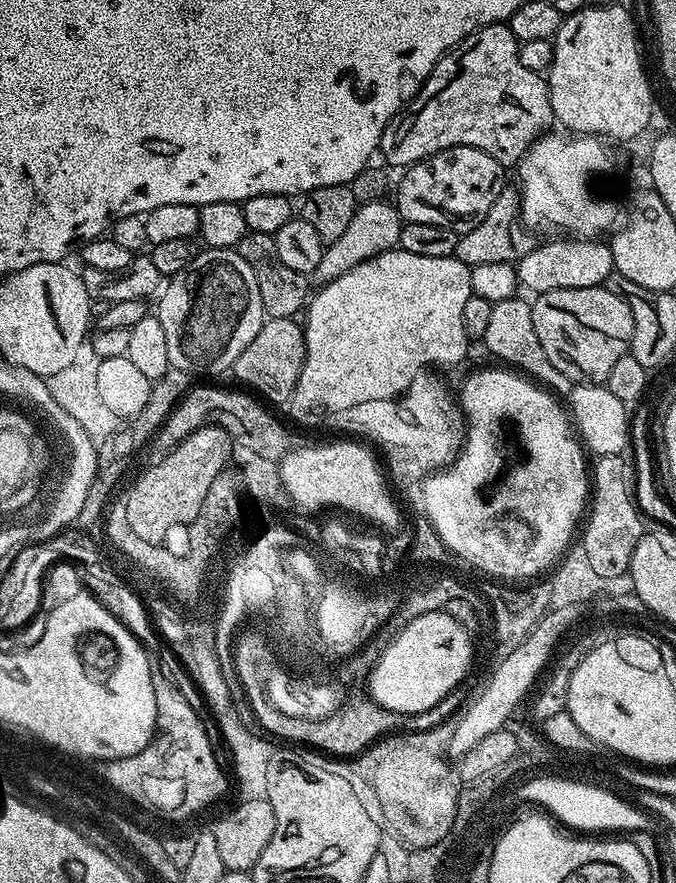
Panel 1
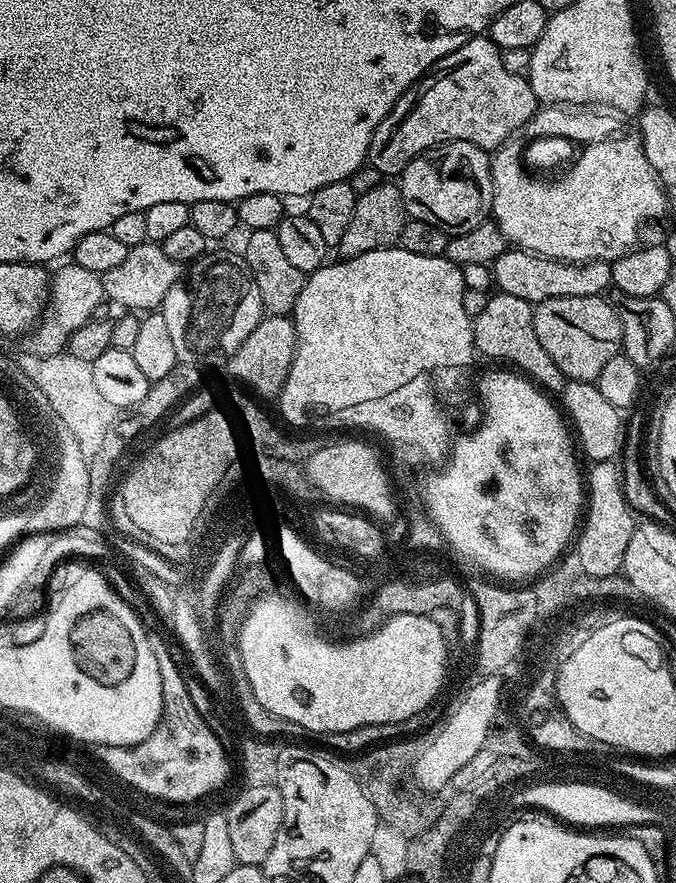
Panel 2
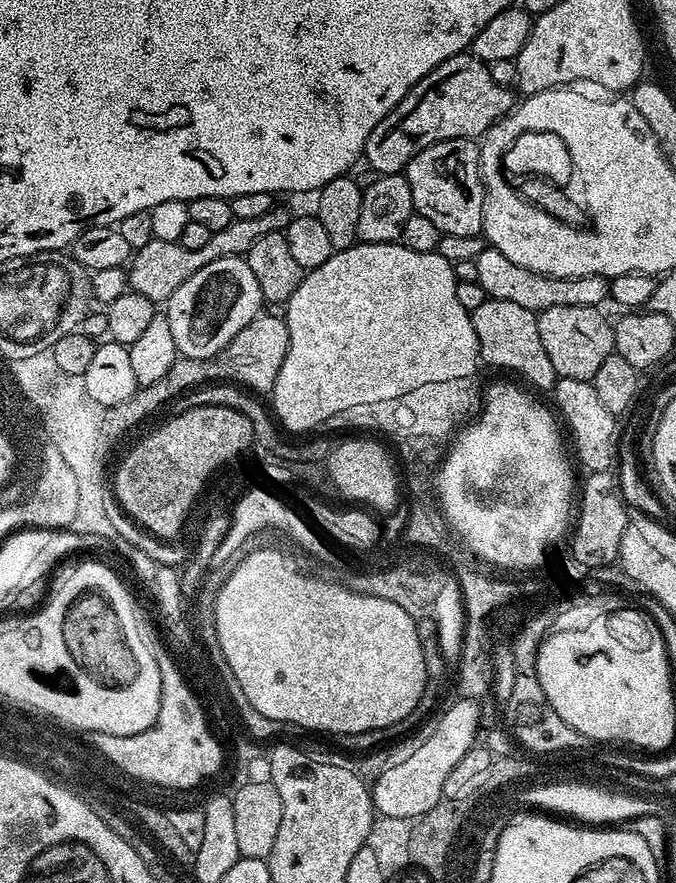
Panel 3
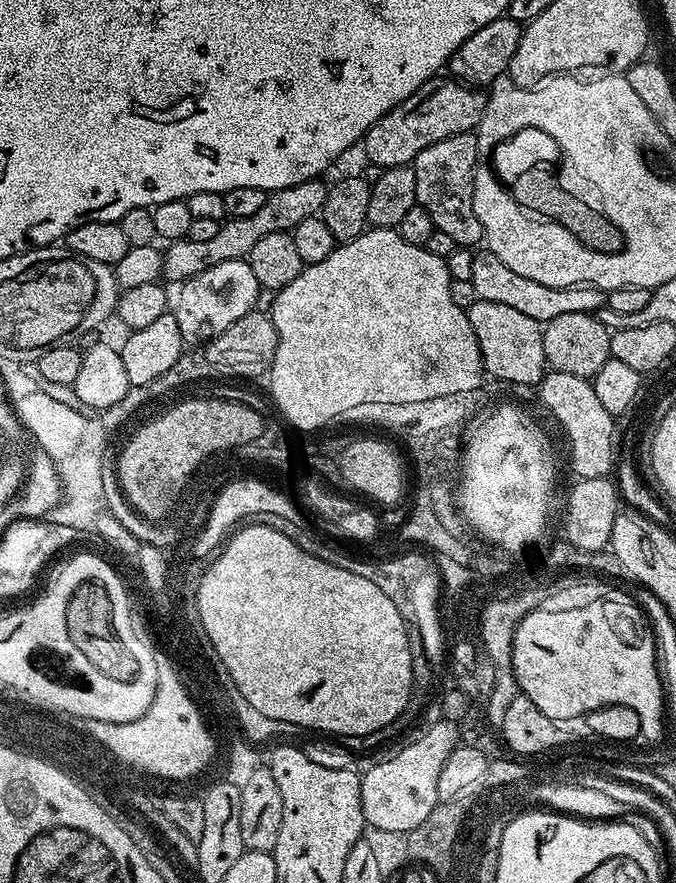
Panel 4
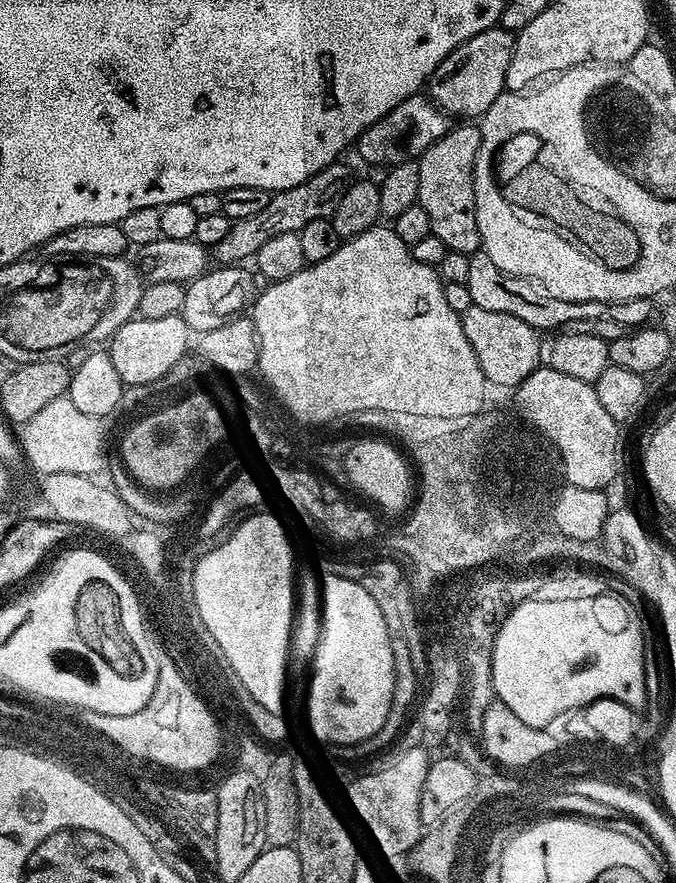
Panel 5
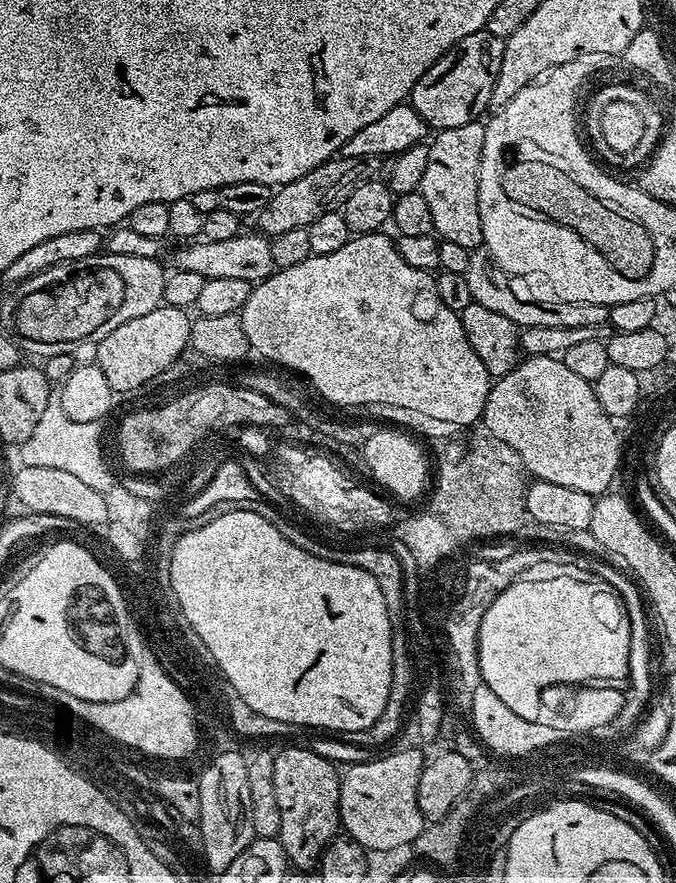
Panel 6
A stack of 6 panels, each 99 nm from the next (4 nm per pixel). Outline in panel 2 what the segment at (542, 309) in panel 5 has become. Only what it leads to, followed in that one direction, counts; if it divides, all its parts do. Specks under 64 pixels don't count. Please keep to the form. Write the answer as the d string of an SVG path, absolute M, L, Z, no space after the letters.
M512 246L497 260L493 260L490 267L492 279L499 291L514 294L514 298L522 298L533 306L540 304L546 298L586 298L607 293L612 288L612 265L606 261L572 263L551 260Z

